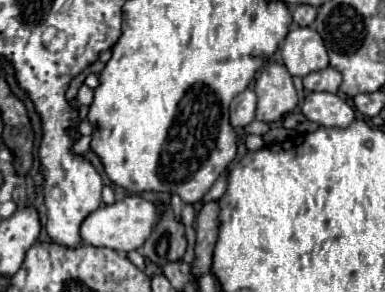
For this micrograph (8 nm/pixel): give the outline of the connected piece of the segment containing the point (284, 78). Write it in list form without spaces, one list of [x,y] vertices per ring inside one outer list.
[[[268,63],[260,71],[254,83],[254,93],[258,97],[256,119],[274,123],[280,121],[286,113],[294,111],[298,105],[298,95],[292,83],[292,75],[284,65]]]

